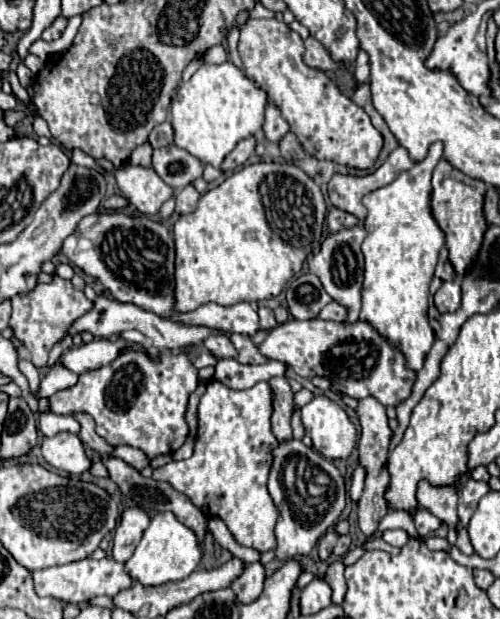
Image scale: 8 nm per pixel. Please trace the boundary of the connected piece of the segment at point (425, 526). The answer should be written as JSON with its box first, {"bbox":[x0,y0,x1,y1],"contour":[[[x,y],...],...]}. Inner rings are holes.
{"bbox":[414,509,440,537],"contour":[[[418,509],[416,513],[414,513],[414,523],[416,523],[416,529],[418,529],[418,533],[424,537],[424,535],[428,535],[430,531],[434,531],[434,529],[438,529],[440,527],[440,519],[438,517],[434,517],[430,511],[426,511],[426,509]]]}

